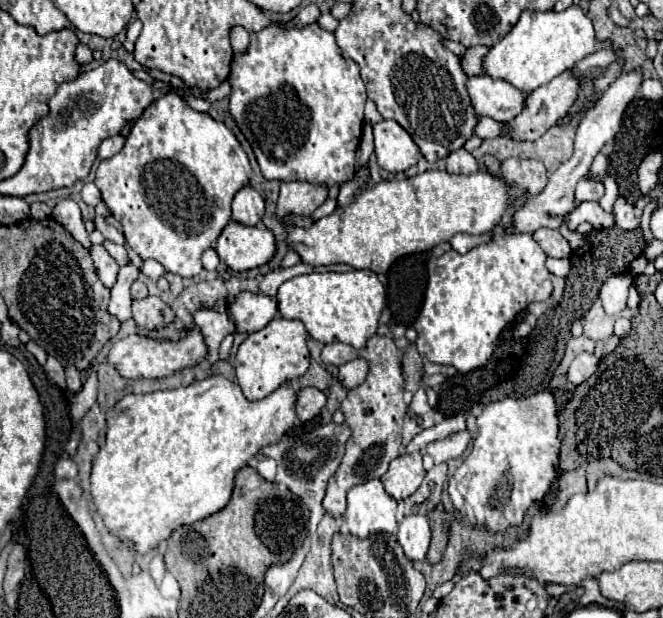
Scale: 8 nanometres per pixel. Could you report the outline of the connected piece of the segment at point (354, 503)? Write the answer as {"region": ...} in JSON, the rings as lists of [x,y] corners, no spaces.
{"region":[[[370,479],[348,491],[348,509],[344,513],[352,535],[364,539],[372,533],[396,533],[396,499],[390,497],[380,479]]]}

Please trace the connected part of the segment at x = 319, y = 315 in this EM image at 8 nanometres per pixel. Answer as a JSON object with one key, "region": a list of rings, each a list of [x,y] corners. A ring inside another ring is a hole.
{"region":[[[360,269],[348,273],[310,273],[292,277],[290,281],[280,285],[276,299],[280,315],[284,319],[302,321],[312,339],[322,343],[342,341],[360,349],[378,329],[386,291],[376,273]]]}

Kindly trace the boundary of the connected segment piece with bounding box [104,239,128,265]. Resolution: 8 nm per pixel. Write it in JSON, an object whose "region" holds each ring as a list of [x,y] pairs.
{"region":[[[104,241],[104,247],[106,247],[106,251],[118,261],[118,265],[124,265],[124,263],[128,263],[128,255],[126,255],[126,249],[122,247],[122,245],[116,245],[116,243],[112,243],[112,241]]]}

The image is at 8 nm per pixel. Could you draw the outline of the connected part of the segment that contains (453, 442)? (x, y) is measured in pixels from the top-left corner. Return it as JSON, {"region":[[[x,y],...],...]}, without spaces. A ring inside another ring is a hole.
{"region":[[[468,431],[454,433],[452,437],[430,443],[426,447],[426,453],[434,459],[434,463],[446,463],[446,461],[450,461],[454,457],[460,457],[466,451],[470,439],[472,439],[472,435]]]}

